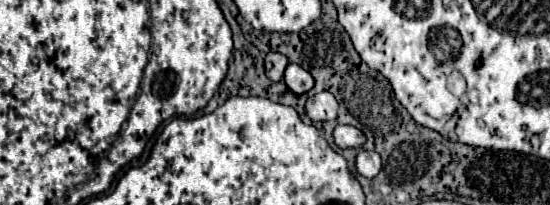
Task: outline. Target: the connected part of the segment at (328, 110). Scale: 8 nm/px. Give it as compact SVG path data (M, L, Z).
M318 92L306 102L306 114L312 122L320 120L336 120L338 116L338 102L330 92Z

